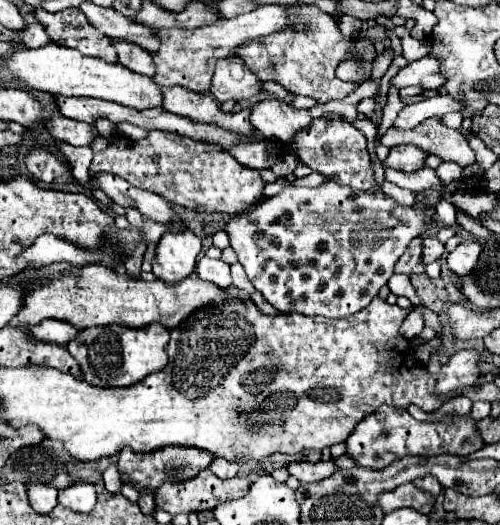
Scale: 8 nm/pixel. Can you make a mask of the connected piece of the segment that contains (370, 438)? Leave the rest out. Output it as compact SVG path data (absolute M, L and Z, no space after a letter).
M380 406L376 412L366 416L358 428L346 440L346 452L358 462L358 466L380 470L394 460L404 456L438 456L438 454L454 454L468 456L476 452L482 444L480 430L472 416L450 414L440 422L418 422L406 410L394 406Z

